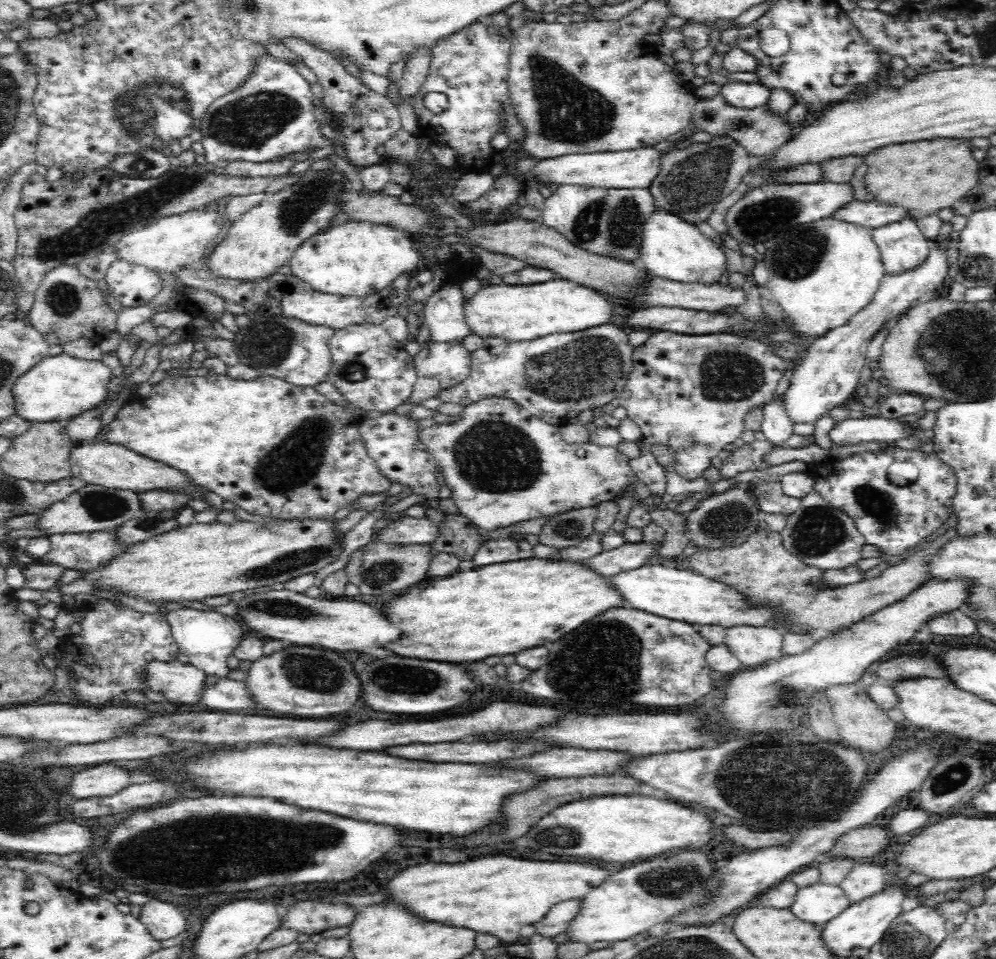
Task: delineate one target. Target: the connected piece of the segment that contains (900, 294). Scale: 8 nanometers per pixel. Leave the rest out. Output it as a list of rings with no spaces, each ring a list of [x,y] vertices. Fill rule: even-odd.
[[[933,242],[928,244],[928,250],[926,260],[920,262],[918,266],[910,268],[910,270],[904,270],[900,274],[884,274],[882,280],[878,283],[874,296],[870,299],[866,306],[862,307],[852,318],[848,319],[846,324],[837,326],[834,330],[830,330],[825,336],[818,337],[818,339],[812,344],[809,350],[805,353],[800,364],[795,367],[794,373],[790,378],[790,386],[781,395],[781,405],[783,412],[787,414],[787,417],[794,423],[800,424],[814,424],[817,420],[820,420],[825,414],[828,414],[830,410],[834,410],[836,406],[840,406],[842,402],[846,400],[852,400],[856,386],[860,382],[860,372],[862,368],[867,366],[868,358],[867,350],[874,336],[877,335],[884,325],[896,318],[898,314],[902,314],[911,304],[917,302],[919,298],[922,298],[927,292],[936,290],[940,286],[944,286],[944,281],[948,278],[948,254],[946,242]]]

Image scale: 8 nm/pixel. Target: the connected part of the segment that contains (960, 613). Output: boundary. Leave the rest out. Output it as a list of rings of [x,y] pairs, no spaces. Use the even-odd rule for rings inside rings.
[[[962,609],[951,610],[931,618],[926,628],[932,634],[941,636],[970,636],[977,630],[976,622],[973,621]]]

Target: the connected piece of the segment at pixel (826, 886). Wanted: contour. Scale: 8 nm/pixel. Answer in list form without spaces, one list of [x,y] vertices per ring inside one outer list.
[[[818,881],[812,886],[799,888],[790,909],[804,921],[824,925],[849,906],[850,899],[840,885]]]

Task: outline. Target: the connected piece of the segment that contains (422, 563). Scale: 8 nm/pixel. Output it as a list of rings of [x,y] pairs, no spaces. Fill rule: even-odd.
[[[370,541],[348,556],[344,566],[348,580],[356,584],[360,594],[396,594],[407,586],[416,585],[428,576],[436,551],[429,544],[404,544]]]

